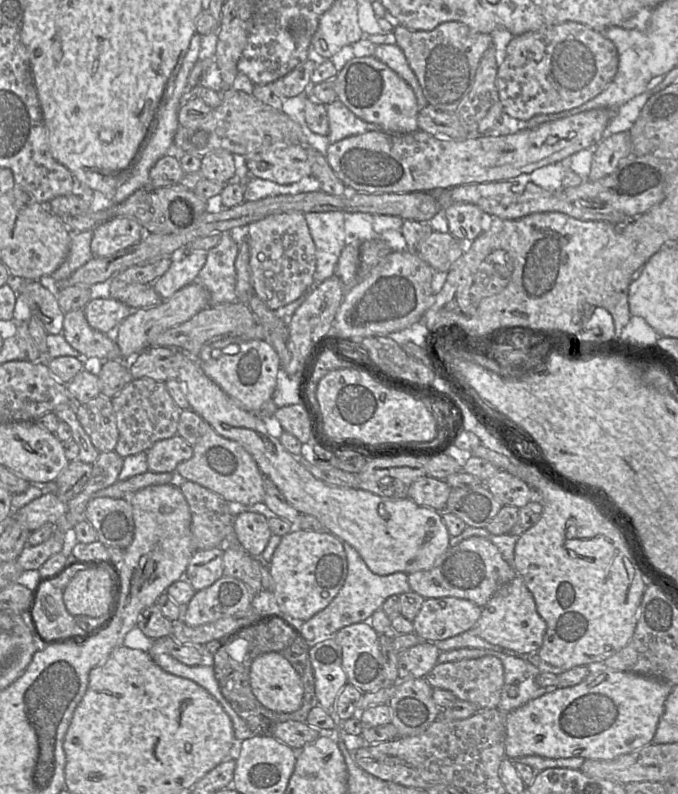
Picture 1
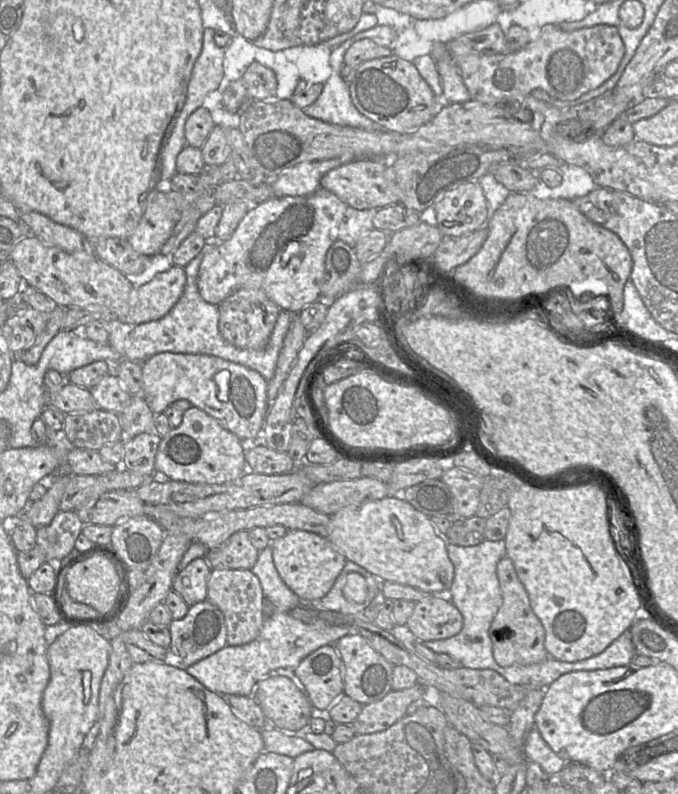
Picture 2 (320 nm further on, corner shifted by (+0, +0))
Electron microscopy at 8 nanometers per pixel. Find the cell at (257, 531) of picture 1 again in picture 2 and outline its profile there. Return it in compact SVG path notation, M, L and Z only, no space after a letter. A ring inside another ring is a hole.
M237 531L219 546L208 549L204 558L212 569L250 569L259 552L250 542L248 531Z

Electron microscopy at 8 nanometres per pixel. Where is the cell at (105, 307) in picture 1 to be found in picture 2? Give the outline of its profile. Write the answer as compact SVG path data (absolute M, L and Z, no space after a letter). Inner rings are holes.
M173 265L169 270L157 273L147 283L134 288L128 313L117 319L127 324L141 324L163 318L182 296L185 284L184 267Z

